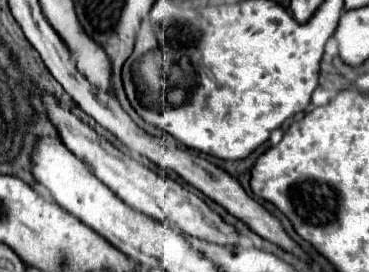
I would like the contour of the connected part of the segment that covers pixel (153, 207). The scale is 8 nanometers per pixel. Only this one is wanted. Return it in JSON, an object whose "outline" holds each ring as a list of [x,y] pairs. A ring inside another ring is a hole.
{"outline":[[[46,95],[44,103],[48,107],[50,119],[52,123],[58,127],[58,133],[64,141],[64,145],[80,159],[84,159],[92,173],[106,183],[124,203],[128,203],[132,209],[146,213],[158,221],[170,221],[174,223],[184,235],[192,237],[192,239],[200,239],[200,241],[208,241],[214,245],[238,245],[238,231],[228,225],[218,213],[214,213],[200,197],[196,197],[194,193],[190,193],[188,189],[184,189],[182,185],[178,185],[176,181],[162,177],[158,173],[154,173],[152,169],[140,165],[138,161],[134,161],[132,157],[124,155],[122,151],[118,151],[114,145],[110,145],[106,139],[102,139],[96,131],[92,131],[86,123],[82,123],[78,117],[74,117],[68,109],[64,109],[56,97]]]}

